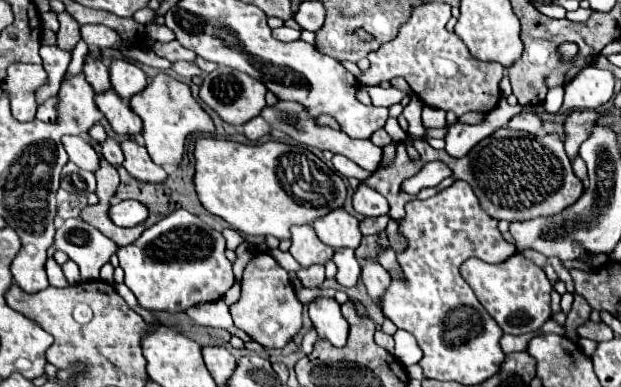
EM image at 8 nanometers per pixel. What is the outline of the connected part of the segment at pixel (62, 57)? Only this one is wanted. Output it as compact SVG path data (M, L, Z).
M41 46L39 54L43 58L47 82L35 92L35 100L39 100L39 104L43 104L45 100L53 98L59 92L59 84L71 62L71 50L63 50L59 46Z

